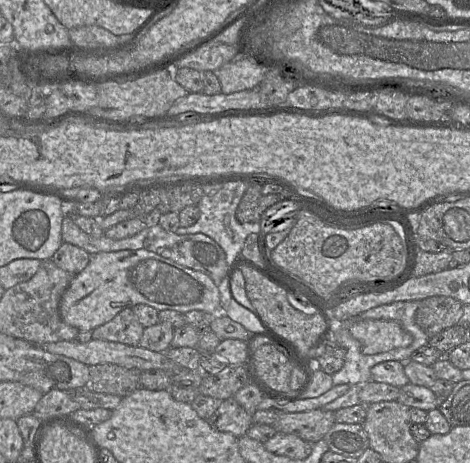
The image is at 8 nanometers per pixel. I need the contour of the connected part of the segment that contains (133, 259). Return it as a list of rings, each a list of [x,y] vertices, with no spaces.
[[[145,249],[99,252],[90,256],[88,265],[74,275],[62,295],[59,313],[62,320],[79,331],[91,331],[126,308],[145,304],[158,311],[174,310],[185,314],[202,310],[220,312],[220,292],[205,273],[187,268]]]

